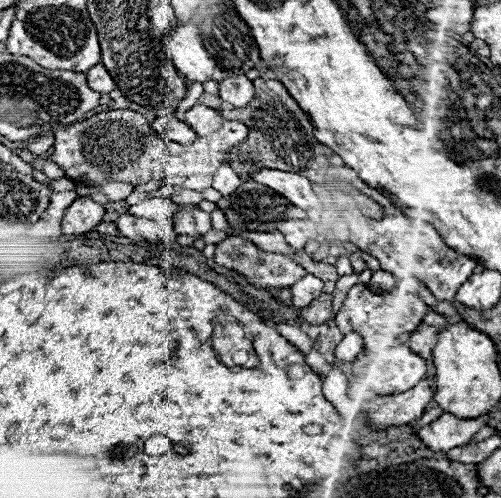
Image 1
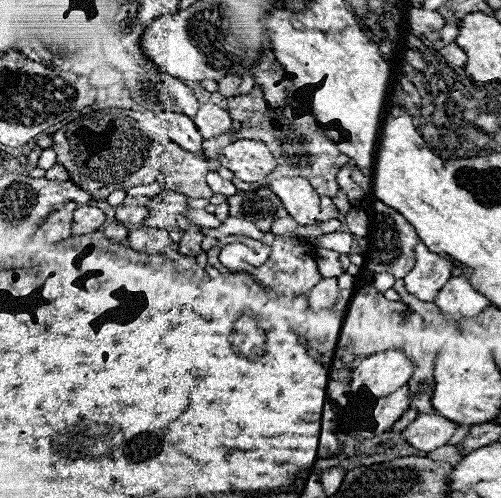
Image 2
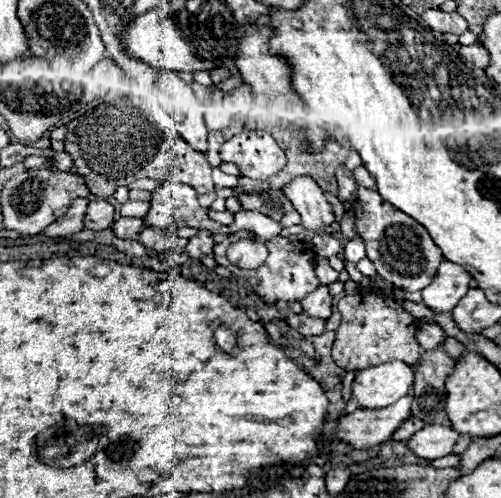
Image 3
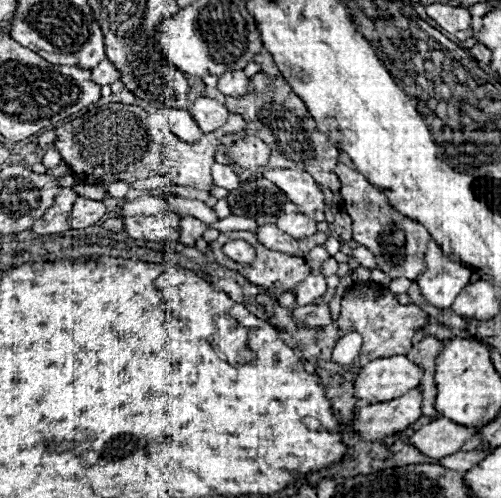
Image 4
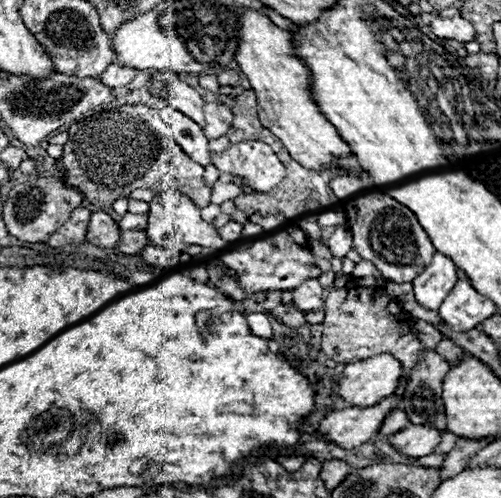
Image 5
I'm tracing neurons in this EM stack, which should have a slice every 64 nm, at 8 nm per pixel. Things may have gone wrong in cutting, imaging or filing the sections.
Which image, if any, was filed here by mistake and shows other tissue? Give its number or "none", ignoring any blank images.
none

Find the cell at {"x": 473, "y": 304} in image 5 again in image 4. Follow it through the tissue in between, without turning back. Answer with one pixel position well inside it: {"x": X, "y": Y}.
{"x": 479, "y": 301}

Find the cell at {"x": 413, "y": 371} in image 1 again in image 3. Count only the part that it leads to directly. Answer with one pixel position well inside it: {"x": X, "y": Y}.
{"x": 379, "y": 386}

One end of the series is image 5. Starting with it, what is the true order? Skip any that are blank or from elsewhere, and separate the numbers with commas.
5, 3, 2, 4, 1

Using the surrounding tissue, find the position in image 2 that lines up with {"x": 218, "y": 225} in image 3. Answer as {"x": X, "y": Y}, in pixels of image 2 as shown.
{"x": 211, "y": 231}

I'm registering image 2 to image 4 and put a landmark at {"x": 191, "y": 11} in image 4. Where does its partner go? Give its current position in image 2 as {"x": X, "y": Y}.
{"x": 190, "y": 17}

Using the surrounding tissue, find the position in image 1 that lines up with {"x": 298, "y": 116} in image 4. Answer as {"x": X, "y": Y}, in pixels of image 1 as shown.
{"x": 297, "y": 121}

